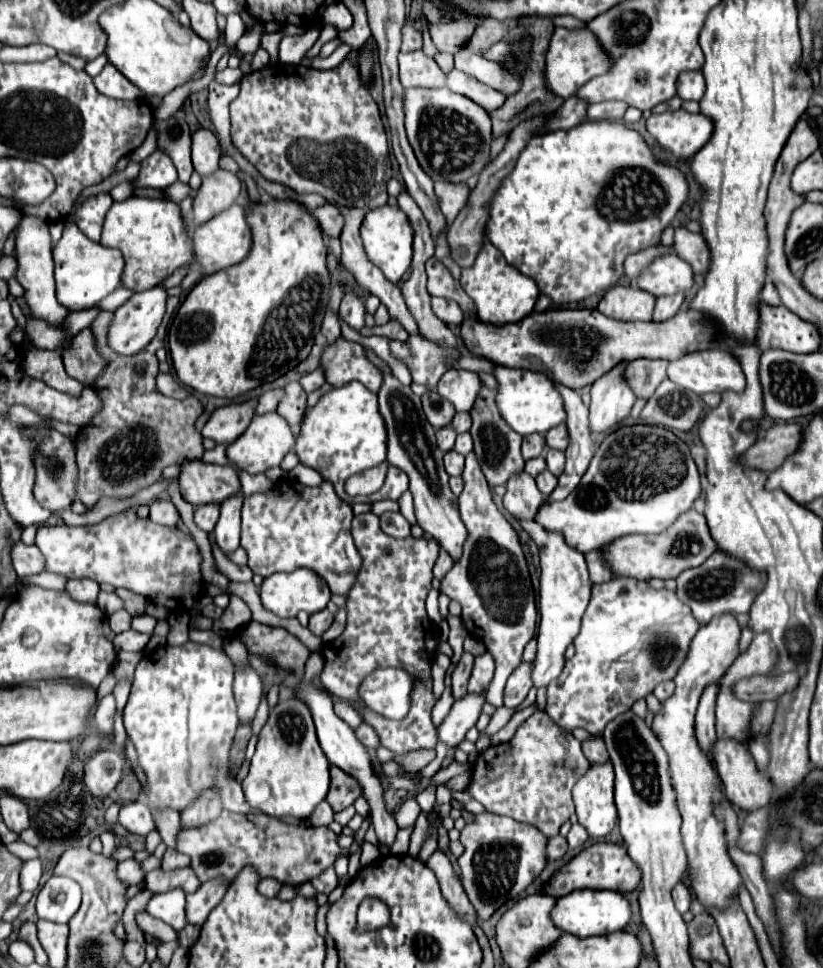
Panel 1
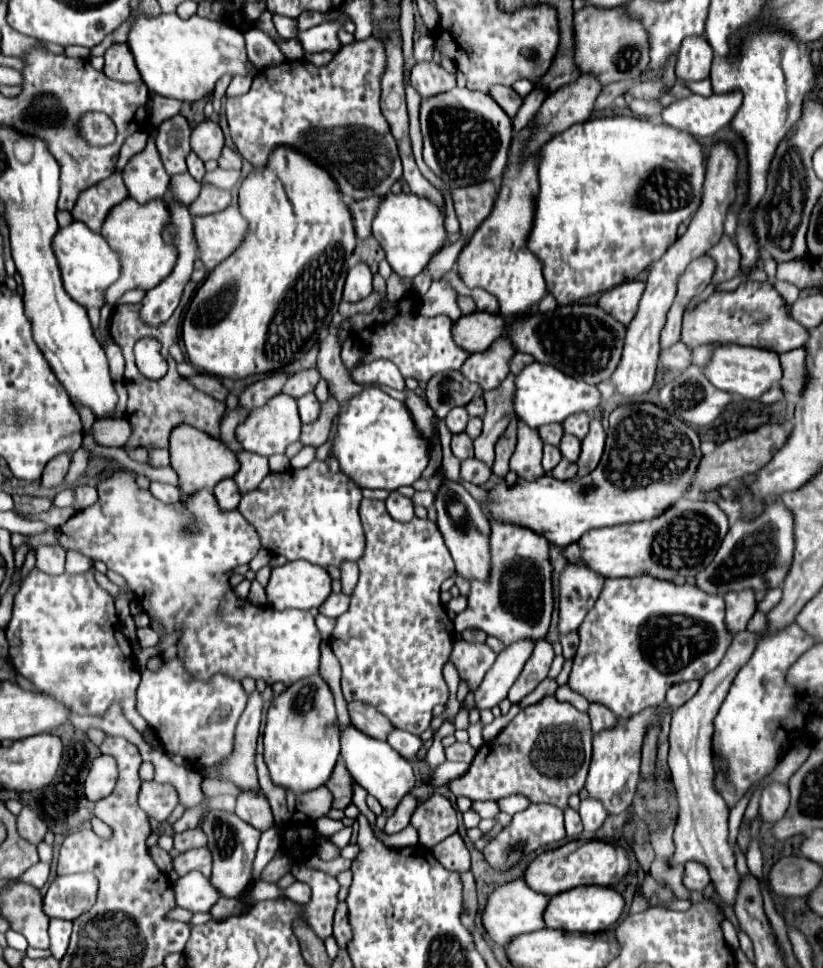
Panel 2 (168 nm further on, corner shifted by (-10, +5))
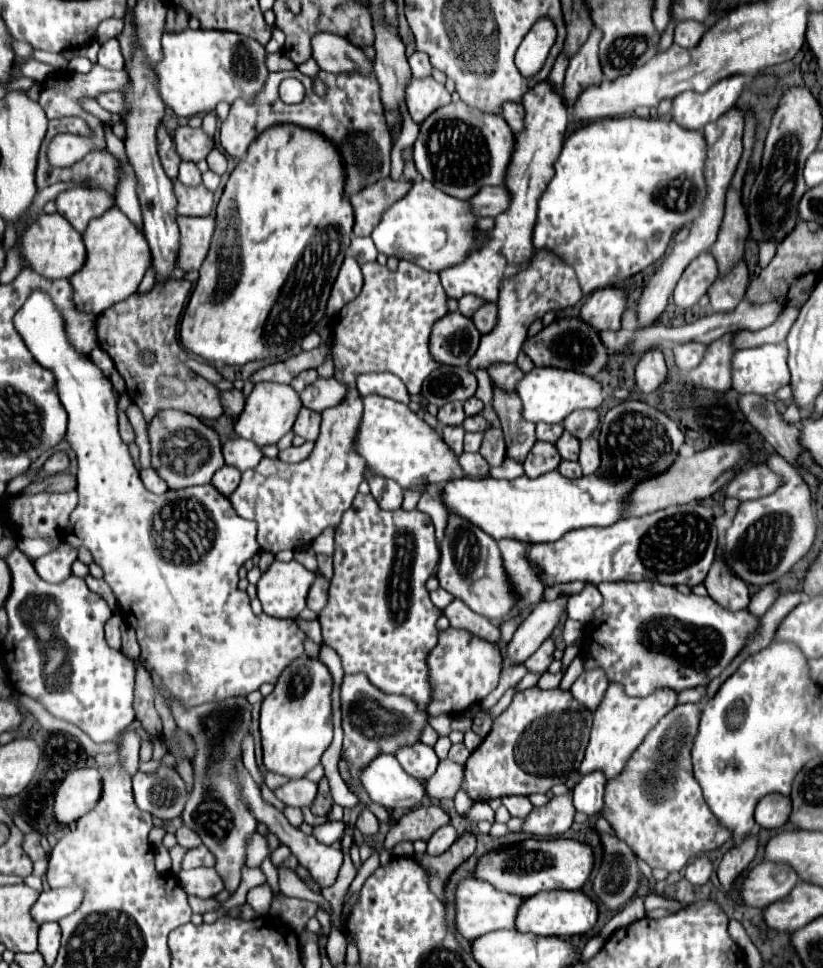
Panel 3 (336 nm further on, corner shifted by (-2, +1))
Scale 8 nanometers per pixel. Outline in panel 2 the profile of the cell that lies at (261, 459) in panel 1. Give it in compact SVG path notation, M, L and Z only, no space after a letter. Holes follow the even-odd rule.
M277 394L271 400L267 400L267 404L259 408L251 408L245 422L237 426L237 442L245 450L257 452L263 456L283 454L291 442L299 440L299 434L301 434L301 420L297 412L297 400L289 394Z

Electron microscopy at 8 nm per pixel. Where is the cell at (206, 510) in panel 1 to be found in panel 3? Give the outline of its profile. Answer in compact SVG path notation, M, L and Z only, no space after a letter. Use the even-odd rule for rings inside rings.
M223 466L211 480L211 484L223 494L223 496L231 496L235 492L235 488L239 486L239 480L241 480L241 474L231 468L231 466Z

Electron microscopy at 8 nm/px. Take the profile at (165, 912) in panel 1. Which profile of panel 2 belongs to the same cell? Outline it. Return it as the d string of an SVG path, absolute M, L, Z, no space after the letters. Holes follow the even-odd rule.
M189 872L181 876L173 884L173 888L177 904L193 912L207 912L221 898L219 890L215 890L211 880L205 878L201 872Z

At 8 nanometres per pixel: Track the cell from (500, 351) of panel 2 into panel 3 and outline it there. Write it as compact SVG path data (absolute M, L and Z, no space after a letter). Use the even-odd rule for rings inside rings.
M539 250L533 254L531 266L515 276L515 280L505 280L499 292L499 314L497 314L497 324L489 334L481 336L479 350L475 356L469 360L469 370L475 372L479 368L487 370L491 364L501 364L501 362L515 362L517 354L521 352L521 346L527 338L527 328L535 318L541 318L547 310L561 310L567 306L573 306L581 298L581 288L575 280L573 270L563 264L557 256L551 252Z

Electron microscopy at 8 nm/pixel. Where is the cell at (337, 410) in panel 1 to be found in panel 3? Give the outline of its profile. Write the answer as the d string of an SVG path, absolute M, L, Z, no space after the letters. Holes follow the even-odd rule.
M369 394L363 396L363 416L357 428L355 452L363 456L365 470L373 476L395 480L401 488L413 488L417 484L443 484L449 478L463 478L463 470L457 464L457 456L449 450L443 438L405 404Z

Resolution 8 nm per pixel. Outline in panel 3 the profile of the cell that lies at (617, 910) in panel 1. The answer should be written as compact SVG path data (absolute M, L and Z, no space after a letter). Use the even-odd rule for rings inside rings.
M539 892L539 896L531 896L523 900L523 906L517 914L517 930L531 932L537 936L575 936L589 932L599 918L597 904L585 896L583 892Z

